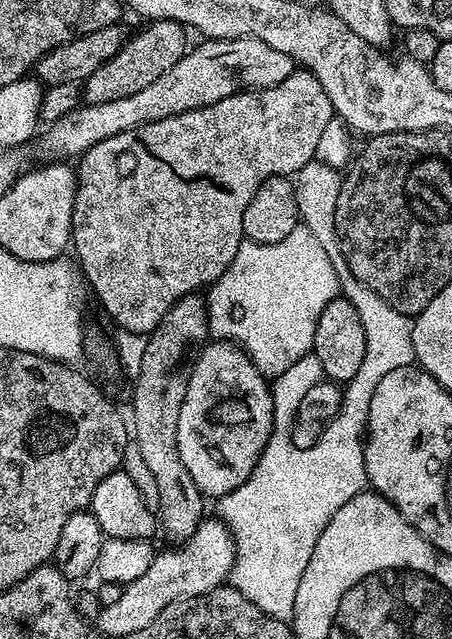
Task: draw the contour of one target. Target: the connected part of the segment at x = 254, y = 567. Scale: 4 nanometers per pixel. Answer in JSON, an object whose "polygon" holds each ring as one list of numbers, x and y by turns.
{"polygon":[[346,273,339,282,344,297,357,305,361,319,365,322,365,331,369,337,367,356,363,360,363,368,347,383,343,394,341,410,337,419,323,432,319,445,309,450,300,450,293,442,293,421,299,412,299,404,303,404,303,396,323,381,321,362,316,354,304,354,287,372,276,375,272,379,273,391,273,430,269,434,267,444,263,448,260,460,255,464,248,480,230,494,222,494,216,499,216,517,229,527,237,542,237,559,233,565,231,585,251,604,255,604,265,614,288,623,297,613,297,604,301,593,302,582,309,570,309,561,319,544,319,538,327,528,335,514,349,500,362,493,367,486,365,472,365,440,369,424,369,409,379,382,387,376,387,372,410,365,413,357,413,323,410,315,401,314,389,302,385,302,371,288,364,286,355,275]]}

